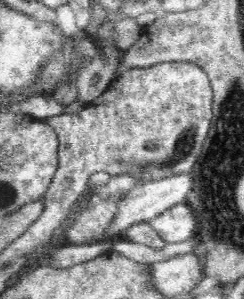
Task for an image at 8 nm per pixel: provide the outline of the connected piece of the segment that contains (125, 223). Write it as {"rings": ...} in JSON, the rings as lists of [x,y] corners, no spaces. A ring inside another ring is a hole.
{"rings":[[[192,172],[176,174],[162,179],[142,182],[134,189],[130,189],[124,199],[118,203],[118,213],[114,217],[113,223],[105,232],[105,237],[124,234],[130,226],[136,223],[150,222],[154,217],[164,213],[167,209],[178,205],[178,203],[187,203],[188,195],[194,187],[194,178]]]}

